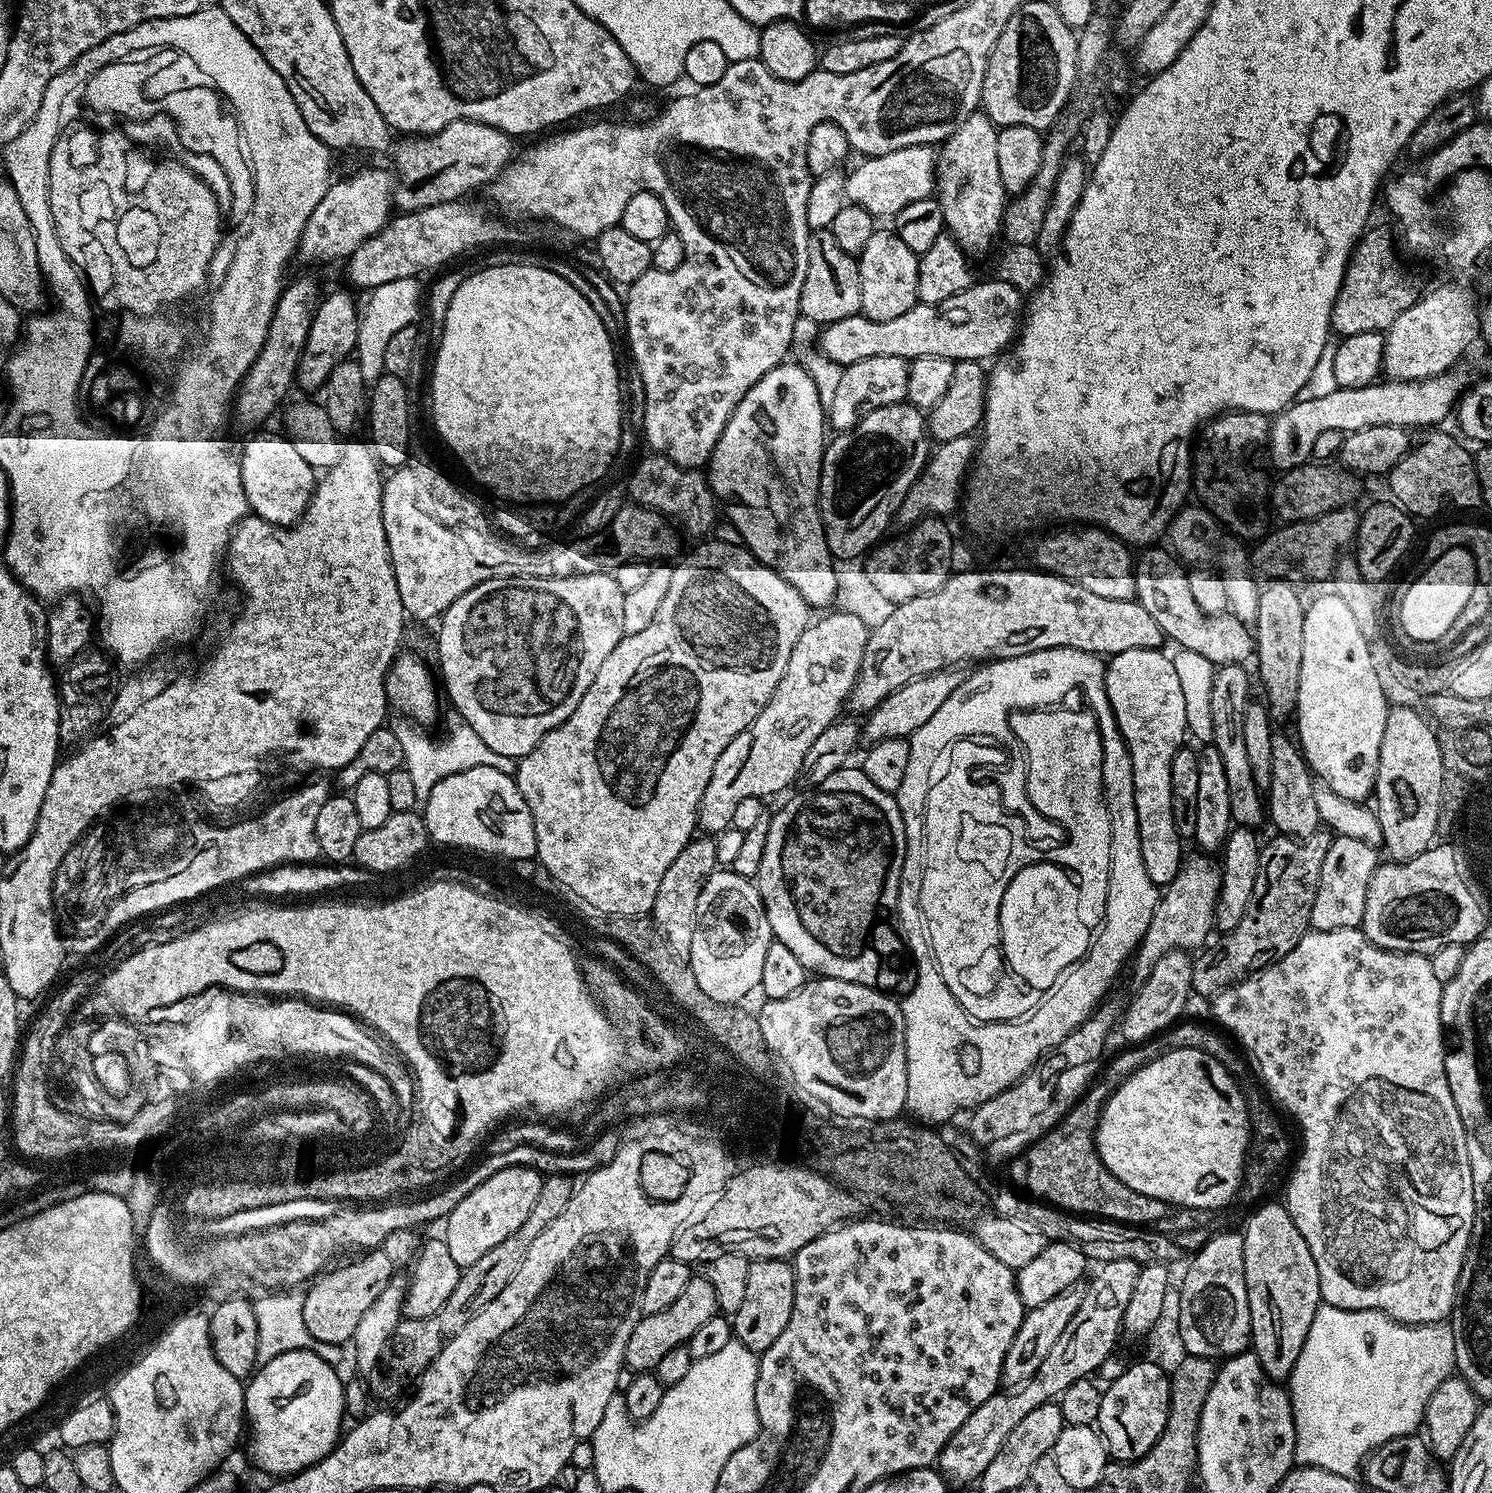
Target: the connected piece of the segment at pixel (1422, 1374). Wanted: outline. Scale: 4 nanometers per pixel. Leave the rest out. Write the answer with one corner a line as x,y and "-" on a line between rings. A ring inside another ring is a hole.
1321,1303
1320,1309
1314,1314
1314,1322
1310,1322
1310,1334
1302,1346
1302,1354
1298,1354
1298,1362
1286,1381
1288,1395
1292,1397
1292,1417
1296,1431
1295,1463
1305,1468
1330,1470
1330,1474
1355,1477
1361,1471
1364,1461
1368,1459
1368,1453
1374,1451
1378,1446
1382,1446
1382,1442
1390,1442
1390,1438
1399,1436
1411,1436
1423,1425
1424,1411
1434,1390
1438,1390
1440,1383
1453,1375
1455,1367
1454,1334
1451,1323
1400,1324
1397,1320
1391,1320
1385,1312
1378,1310
1350,1310

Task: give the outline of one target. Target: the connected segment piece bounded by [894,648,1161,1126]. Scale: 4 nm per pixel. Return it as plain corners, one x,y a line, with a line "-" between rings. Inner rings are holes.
1051,648
1050,650
1038,650
1030,654
1022,654
1014,658
1006,658
1005,660
989,659
987,662
981,663
977,672
969,671
965,675
962,686
958,686
958,690
954,690
954,694
950,694
950,698
946,698
946,702
942,702
942,706
938,706
938,710
930,719
922,726
918,726
918,730
908,740
908,757
906,758
906,774
902,774
902,786
898,786
895,792
896,805
898,806
898,814
902,814
902,826
906,830
906,850
902,858
902,874
898,878
898,906
896,907
896,922
900,930
901,941
906,945
907,955
916,963
916,976
914,972
914,983
907,989
904,1000
899,1001
900,1009
904,1011
904,1037
906,1038
906,1108
910,1113
913,1112
917,1116
917,1121
923,1122
929,1126
940,1126
943,1120
948,1120
955,1114
956,1108
965,1108
971,1110
976,1105
986,1102
990,1098
994,1098
1002,1090
1006,1090
1011,1084
1016,1084
1025,1074
1031,1072
1033,1068
1037,1067
1038,1061
1049,1050
1058,1047
1065,1038
1073,1032
1082,1022
1088,1020
1092,1015
1092,1011
1096,1009
1097,1004
1101,1003
1109,995
1108,992
1112,988
1112,983
1120,976
1120,971
1125,971
1126,965
1129,963
1130,957
1139,948
1142,938
1146,934
1146,926
1150,926
1150,918
1154,918
1154,910
1156,904
1160,901
1161,889
1154,882
1150,882
1150,874
1146,874
1146,866
1142,863
1142,844
1138,838
1138,810
1134,806
1134,778
1132,777
1132,763
1130,762
1130,754
1128,748
1124,745
1122,734
1116,725
1114,718
1114,710
1110,710
1110,702
1106,698
1106,690
1104,689
1104,670
1106,664
1101,657
1095,656
1092,652
1083,652
1082,650
1074,650
1073,648
-
1075,684
1080,684
1080,688
1084,691
1084,696
1088,699
1087,707
1097,718
1098,730
1101,732
1101,738
1104,739
1104,761
1102,762
1102,774
1104,775
1104,800
1108,804
1110,814
1110,822
1112,823
1112,845
1110,846
1110,868
1109,868
1109,890
1106,894
1106,904
1103,923
1100,924
1098,931
1095,933
1094,939
1088,945
1087,952
1077,964
1072,965
1059,980
1056,981
1049,992
1038,1002
1038,1006
1034,1006
1032,1011
1027,1016
1022,1016
1018,1020
998,1020
995,1022
977,1022
968,1015
966,1009
959,1004
954,998
954,994
950,994
950,990
946,986
946,982
942,982
942,974
936,969
936,959
932,957
932,947
928,944
928,928
924,925
924,915
920,909
920,891
922,890
922,874
924,873
924,811
926,810
926,798
930,794
930,790
938,782
938,778
942,778
946,767
946,759
940,751
947,746
948,740
956,740
959,736
970,736
970,738
977,738
981,732
988,732
990,729
997,727
996,720
1007,717
1013,709
1043,709
1045,706
1056,706
1061,703
1063,696
1068,696
1072,692
1072,687

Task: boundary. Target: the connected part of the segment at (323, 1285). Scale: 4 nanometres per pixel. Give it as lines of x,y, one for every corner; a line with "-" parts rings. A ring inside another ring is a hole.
368,1250
361,1260
352,1260
341,1268
333,1267
315,1277
314,1282
307,1285
303,1293
305,1300
304,1316
306,1328
316,1344
347,1345
358,1330
358,1322
362,1322
362,1314
374,1306
374,1300
386,1290
386,1286
394,1279
392,1272
396,1264
388,1250

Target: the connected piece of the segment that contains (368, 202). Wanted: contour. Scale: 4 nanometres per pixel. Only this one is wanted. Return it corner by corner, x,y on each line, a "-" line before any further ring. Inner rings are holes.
368,168
345,180
333,179
326,194
322,194
322,202
314,206
314,214
310,214
302,230
298,260
304,264
343,261
354,254
354,250
358,250
366,238
378,234
378,230
384,228
394,212
394,176
389,172
383,172
380,168

